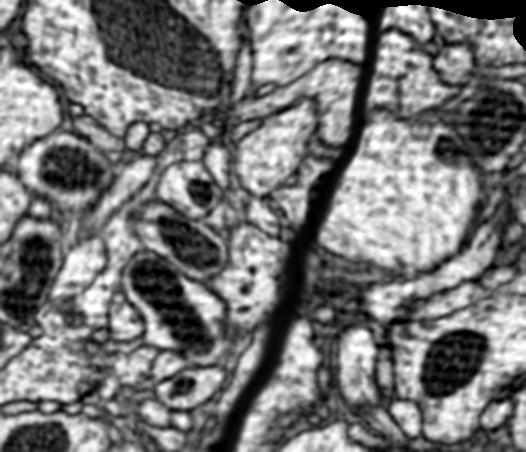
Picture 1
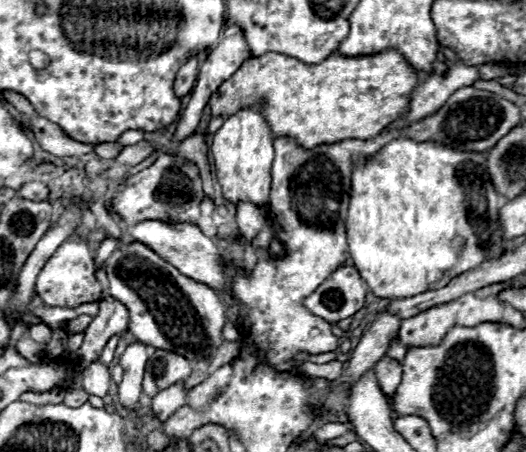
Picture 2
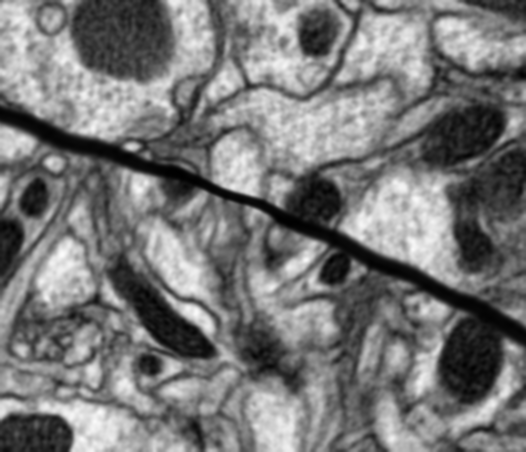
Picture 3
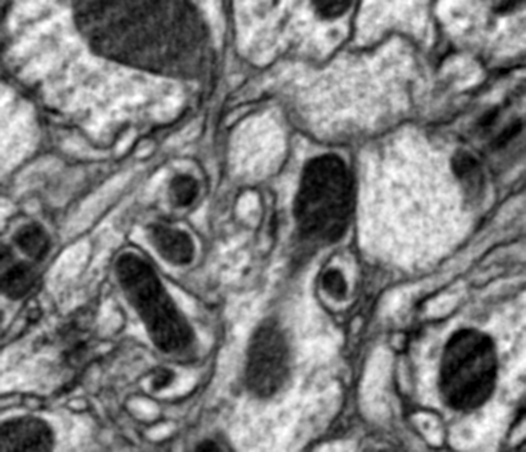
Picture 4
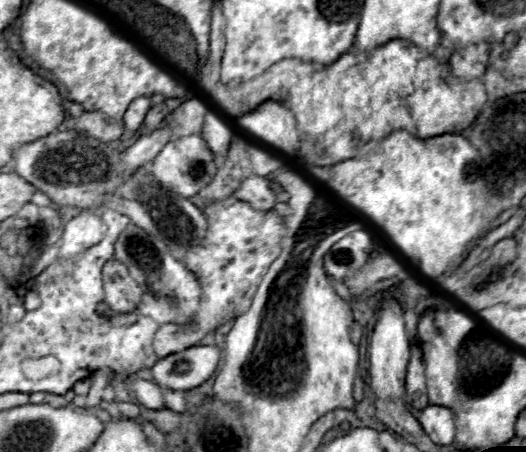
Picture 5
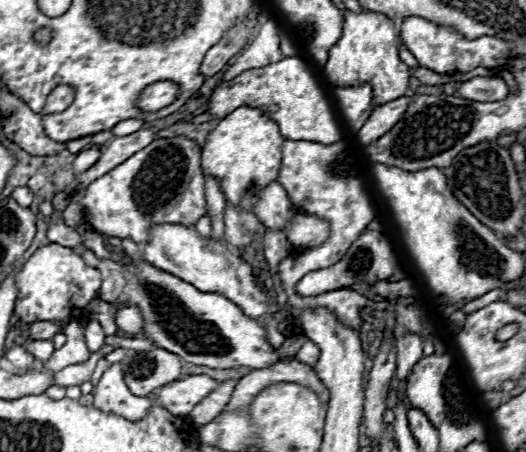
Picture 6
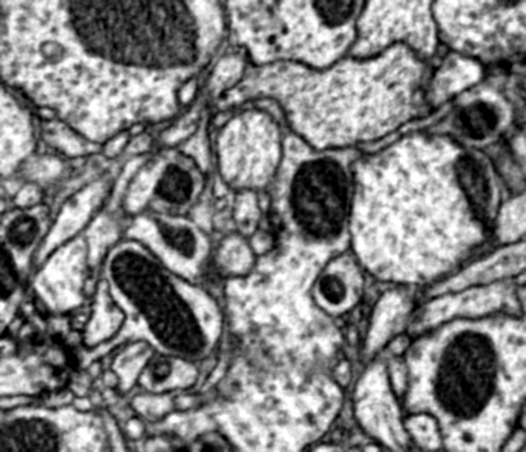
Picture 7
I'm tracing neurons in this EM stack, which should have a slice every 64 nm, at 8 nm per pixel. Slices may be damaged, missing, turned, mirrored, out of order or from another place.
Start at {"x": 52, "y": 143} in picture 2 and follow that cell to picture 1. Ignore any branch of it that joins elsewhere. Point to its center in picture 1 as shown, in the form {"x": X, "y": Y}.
{"x": 88, "y": 128}

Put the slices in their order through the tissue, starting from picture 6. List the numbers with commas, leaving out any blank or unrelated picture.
6, 3, 2, 7, 4, 1, 5

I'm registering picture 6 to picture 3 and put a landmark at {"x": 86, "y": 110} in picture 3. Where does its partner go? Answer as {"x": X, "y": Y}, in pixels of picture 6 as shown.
{"x": 91, "y": 91}

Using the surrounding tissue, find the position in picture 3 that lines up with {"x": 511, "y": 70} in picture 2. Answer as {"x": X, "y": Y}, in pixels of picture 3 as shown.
{"x": 514, "y": 82}

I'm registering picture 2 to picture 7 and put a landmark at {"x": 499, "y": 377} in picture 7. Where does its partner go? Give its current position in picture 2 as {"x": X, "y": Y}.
{"x": 501, "y": 380}

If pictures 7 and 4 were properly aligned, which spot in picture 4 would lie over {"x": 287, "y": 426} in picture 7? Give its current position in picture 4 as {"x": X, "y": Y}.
{"x": 289, "y": 427}

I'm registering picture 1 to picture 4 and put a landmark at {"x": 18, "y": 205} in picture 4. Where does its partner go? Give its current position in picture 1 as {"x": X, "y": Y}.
{"x": 24, "y": 195}

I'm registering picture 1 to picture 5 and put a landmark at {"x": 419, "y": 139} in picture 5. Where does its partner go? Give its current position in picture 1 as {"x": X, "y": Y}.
{"x": 399, "y": 117}

